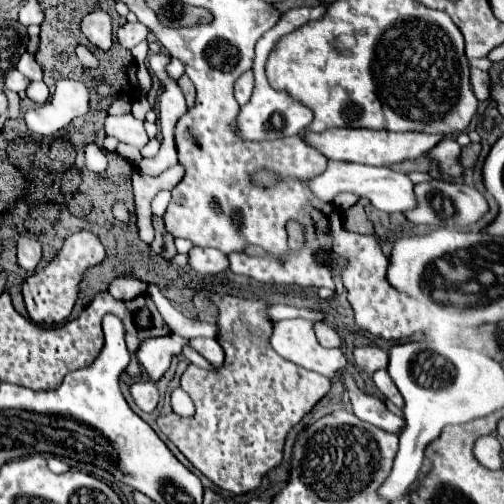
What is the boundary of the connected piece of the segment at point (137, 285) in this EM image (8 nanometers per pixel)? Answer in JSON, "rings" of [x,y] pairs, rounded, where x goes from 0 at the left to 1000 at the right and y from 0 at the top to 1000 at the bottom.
{"rings":[[[244,550],[244,554],[228,554],[216,569],[216,581],[228,593],[256,597],[292,575],[292,563],[276,558],[276,554],[260,554],[260,550]]]}

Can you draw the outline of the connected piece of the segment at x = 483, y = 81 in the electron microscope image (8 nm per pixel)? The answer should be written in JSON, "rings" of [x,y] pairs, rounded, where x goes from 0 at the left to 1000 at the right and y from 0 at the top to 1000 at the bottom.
{"rings":[[[935,133],[935,169],[938,185],[950,200],[970,196],[970,169],[974,169],[974,149],[966,141],[954,141],[946,133]]]}

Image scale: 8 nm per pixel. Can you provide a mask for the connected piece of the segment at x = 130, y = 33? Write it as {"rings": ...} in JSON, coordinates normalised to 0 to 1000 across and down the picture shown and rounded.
{"rings":[[[248,46],[244,54],[236,54],[232,62],[232,77],[240,85],[240,93],[248,97],[264,97],[272,85],[280,85],[292,73],[292,54],[284,46]]]}

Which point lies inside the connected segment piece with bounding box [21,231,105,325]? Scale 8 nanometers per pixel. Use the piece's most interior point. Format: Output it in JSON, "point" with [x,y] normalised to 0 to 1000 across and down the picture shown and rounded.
{"point":[97,585]}

